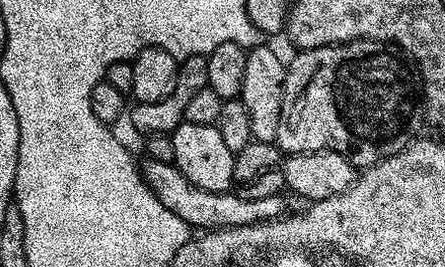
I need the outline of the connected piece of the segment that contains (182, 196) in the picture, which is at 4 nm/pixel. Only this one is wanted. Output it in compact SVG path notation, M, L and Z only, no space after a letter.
M146 158L144 162L143 174L146 185L159 197L159 201L163 201L163 205L167 205L167 209L171 209L171 213L183 217L183 221L187 221L191 229L201 227L202 232L222 231L228 227L266 223L268 219L280 219L286 214L284 194L246 199L244 195L234 193L232 190L199 189L199 185L187 181L187 177L179 170L176 163L164 163L151 158Z

